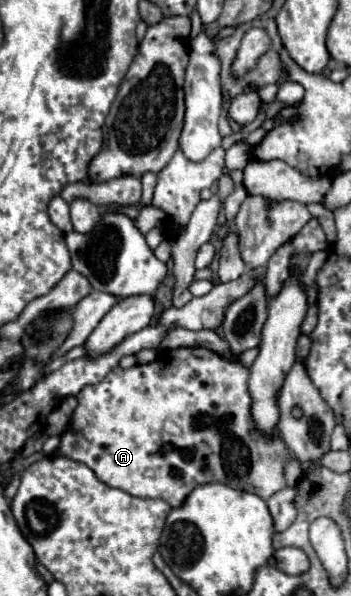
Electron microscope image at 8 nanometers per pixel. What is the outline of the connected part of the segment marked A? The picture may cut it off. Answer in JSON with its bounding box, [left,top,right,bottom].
[59,348,293,508]

